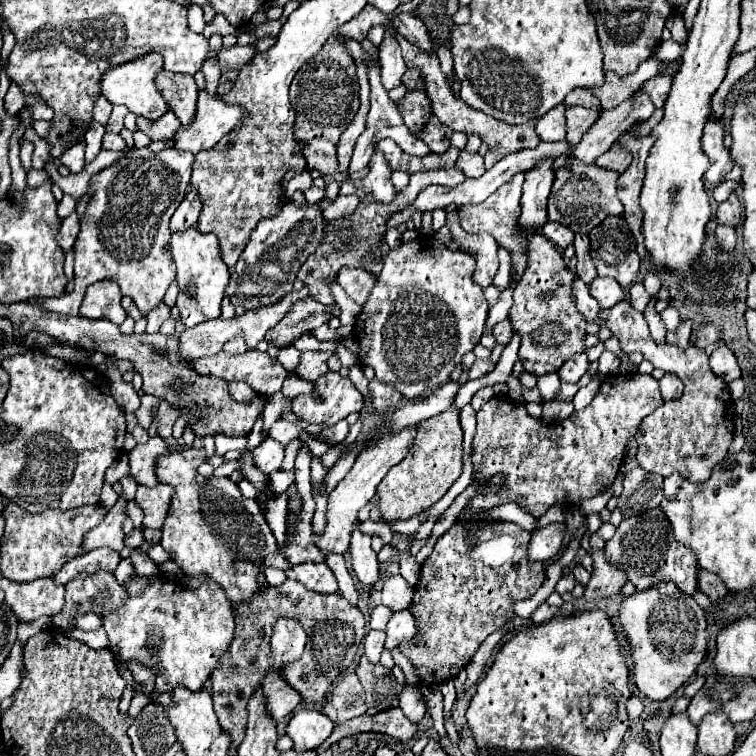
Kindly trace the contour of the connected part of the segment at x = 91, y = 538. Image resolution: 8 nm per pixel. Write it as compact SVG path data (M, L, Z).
M123 495L117 499L117 503L109 509L107 517L85 535L85 549L97 549L97 547L111 547L115 551L123 549L123 521L127 519L127 503Z

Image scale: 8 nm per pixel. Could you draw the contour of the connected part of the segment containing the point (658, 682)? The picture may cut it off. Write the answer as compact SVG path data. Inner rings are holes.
M659 583L657 587L637 591L621 603L619 621L627 631L633 649L633 677L639 693L649 701L663 701L675 693L695 673L705 657L707 631L705 611L695 599L675 587L675 583Z

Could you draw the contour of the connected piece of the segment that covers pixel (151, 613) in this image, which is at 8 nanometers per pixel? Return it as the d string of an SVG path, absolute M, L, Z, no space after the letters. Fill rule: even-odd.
M157 575L133 577L127 583L127 591L129 603L125 603L121 611L103 619L109 649L123 661L137 661L153 669L159 693L173 691L177 685L201 691L233 641L233 605L229 603L223 587L207 579L199 589L187 591L179 583Z

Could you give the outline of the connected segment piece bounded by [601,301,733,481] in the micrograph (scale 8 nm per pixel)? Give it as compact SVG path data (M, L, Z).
M629 301L617 303L613 309L601 311L601 317L607 321L607 327L619 339L625 353L639 351L655 367L675 373L683 383L683 397L677 401L665 401L661 409L647 415L635 435L639 445L637 461L639 465L663 477L669 477L673 471L691 481L705 481L711 477L713 467L727 457L729 443L733 439L733 399L727 383L717 377L711 367L707 353L699 347L687 347L685 351L668 343L659 345L651 339L649 327L641 311L633 309Z

